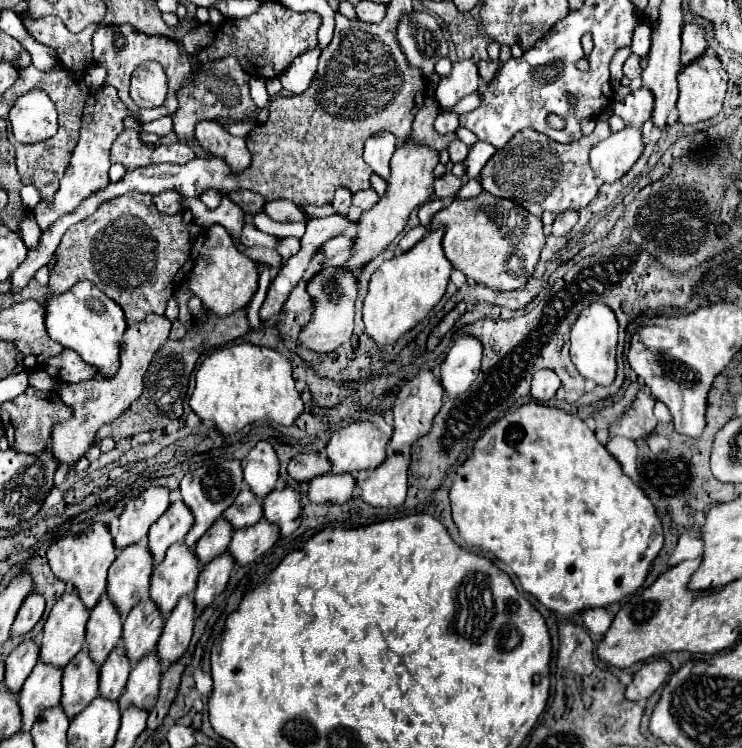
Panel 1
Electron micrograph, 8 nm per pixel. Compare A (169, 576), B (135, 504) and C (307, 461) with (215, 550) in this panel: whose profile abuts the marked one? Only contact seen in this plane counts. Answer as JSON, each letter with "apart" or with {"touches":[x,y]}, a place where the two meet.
{"A":{"touches":[197,559]},"B":"apart","C":"apart"}

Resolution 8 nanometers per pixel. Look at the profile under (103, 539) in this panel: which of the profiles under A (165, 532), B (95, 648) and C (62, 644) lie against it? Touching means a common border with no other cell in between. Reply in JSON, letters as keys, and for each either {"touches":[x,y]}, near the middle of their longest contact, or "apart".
{"A":"apart","B":{"touches":[96,603]},"C":{"touches":[81,601]}}

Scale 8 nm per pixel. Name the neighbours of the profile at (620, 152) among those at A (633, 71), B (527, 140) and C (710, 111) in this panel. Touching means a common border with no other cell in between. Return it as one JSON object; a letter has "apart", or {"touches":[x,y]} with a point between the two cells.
{"A":"apart","B":{"touches":[589,152]},"C":"apart"}

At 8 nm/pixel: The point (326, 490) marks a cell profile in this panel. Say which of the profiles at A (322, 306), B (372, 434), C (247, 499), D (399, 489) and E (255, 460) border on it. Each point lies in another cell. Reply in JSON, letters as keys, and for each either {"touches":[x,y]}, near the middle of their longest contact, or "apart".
{"A":"apart","B":{"touches":[341,473]},"C":"apart","D":{"touches":[354,482]},"E":"apart"}

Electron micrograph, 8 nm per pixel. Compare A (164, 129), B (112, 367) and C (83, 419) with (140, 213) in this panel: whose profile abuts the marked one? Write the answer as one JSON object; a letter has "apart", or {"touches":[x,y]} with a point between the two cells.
{"A":"apart","B":{"touches":[101,291]},"C":{"touches":[145,316]}}

